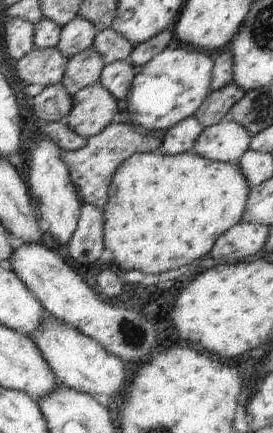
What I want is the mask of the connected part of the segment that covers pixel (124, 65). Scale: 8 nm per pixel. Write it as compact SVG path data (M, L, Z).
M116 61L104 66L99 83L109 90L117 101L126 100L137 71L138 69L133 67L131 62Z

